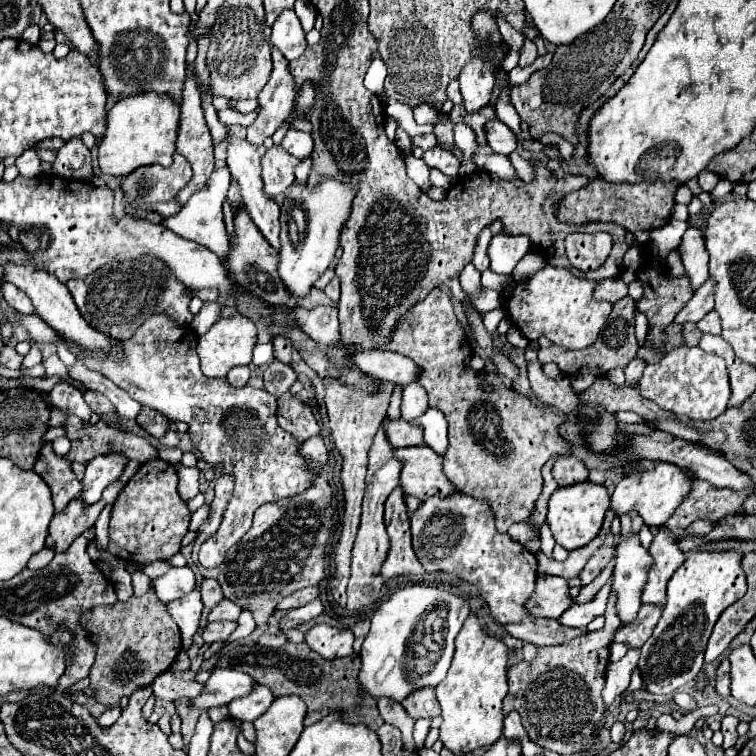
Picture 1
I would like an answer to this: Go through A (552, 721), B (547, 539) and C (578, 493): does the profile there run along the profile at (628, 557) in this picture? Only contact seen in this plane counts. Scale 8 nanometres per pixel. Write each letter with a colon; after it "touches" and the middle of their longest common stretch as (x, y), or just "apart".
A: touches (616, 604)
B: apart
C: apart

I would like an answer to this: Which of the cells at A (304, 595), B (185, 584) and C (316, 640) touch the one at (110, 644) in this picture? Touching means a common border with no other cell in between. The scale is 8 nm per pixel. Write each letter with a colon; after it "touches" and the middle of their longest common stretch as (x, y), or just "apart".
A: apart
B: touches (156, 595)
C: apart

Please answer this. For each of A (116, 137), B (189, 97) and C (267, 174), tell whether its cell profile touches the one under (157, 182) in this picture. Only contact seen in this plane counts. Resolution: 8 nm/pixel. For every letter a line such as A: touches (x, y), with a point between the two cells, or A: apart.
A: touches (148, 165)
B: touches (190, 176)
C: apart

